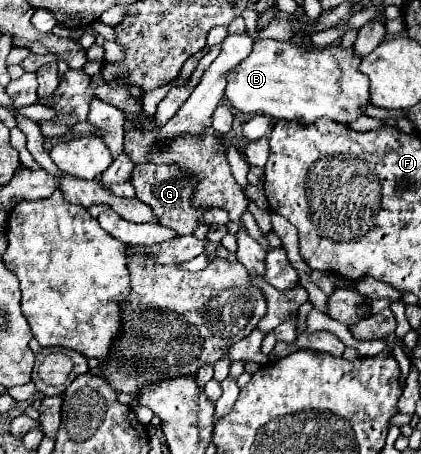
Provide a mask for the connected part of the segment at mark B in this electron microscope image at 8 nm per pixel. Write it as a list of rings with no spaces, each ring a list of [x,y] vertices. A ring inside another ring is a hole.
[[[255,40],[253,52],[237,68],[233,68],[233,72],[229,72],[223,98],[243,114],[301,120],[303,124],[311,124],[317,118],[325,116],[335,122],[347,124],[361,116],[361,106],[369,104],[369,78],[359,72],[359,62],[361,58],[353,52],[353,48],[343,48],[341,44],[317,50],[277,40]]]

